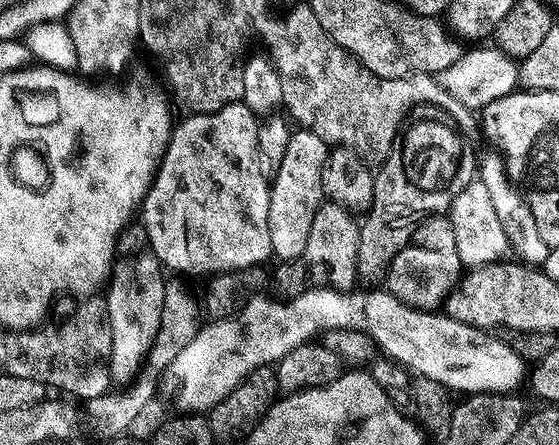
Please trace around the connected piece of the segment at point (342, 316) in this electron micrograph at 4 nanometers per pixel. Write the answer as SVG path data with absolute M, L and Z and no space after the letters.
M307 288L296 298L288 302L274 302L267 296L253 296L243 308L236 309L235 313L220 317L212 321L212 326L204 325L200 328L193 340L190 340L177 358L172 361L166 373L162 377L161 390L175 401L176 411L179 412L210 412L214 406L233 388L237 388L250 378L255 370L271 368L278 364L289 352L293 352L299 346L306 346L318 334L326 330L330 332L342 332L354 330L357 334L365 334L376 347L379 346L393 359L401 362L405 369L412 370L415 376L422 376L429 380L435 380L447 387L451 392L460 390L460 395L472 394L509 394L518 391L518 386L524 385L529 374L529 366L524 355L514 345L506 346L502 337L492 336L486 330L477 330L464 322L458 322L450 316L433 318L430 313L414 310L402 300L383 288L361 288L356 294L342 294L339 290L315 290Z

